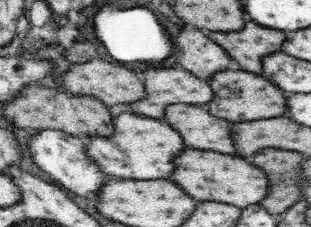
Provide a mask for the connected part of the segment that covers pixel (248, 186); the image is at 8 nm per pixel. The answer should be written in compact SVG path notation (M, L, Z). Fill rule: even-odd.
M185 149L177 157L177 171L171 175L171 181L181 185L189 195L193 195L193 199L219 201L237 206L241 210L261 203L270 192L269 178L261 168L239 157L199 149Z

